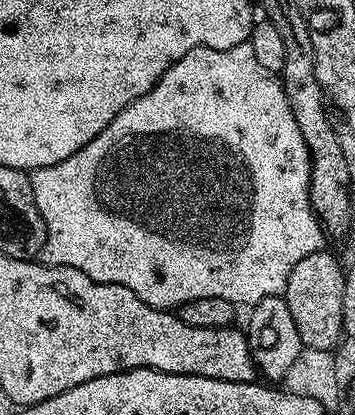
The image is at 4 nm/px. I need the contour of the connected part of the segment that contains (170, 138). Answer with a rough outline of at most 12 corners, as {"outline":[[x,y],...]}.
{"outline":[[248,43],[29,173],[46,265],[177,311],[326,248]]}

